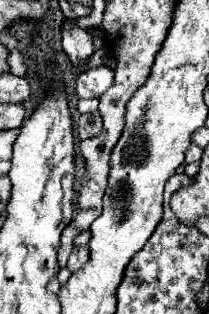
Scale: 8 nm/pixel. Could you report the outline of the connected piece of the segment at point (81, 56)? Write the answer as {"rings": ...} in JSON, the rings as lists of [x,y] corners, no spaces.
{"rings":[[[74,22],[66,24],[62,28],[62,48],[68,54],[70,62],[74,64],[74,72],[82,72],[88,58],[94,54],[94,44],[92,44],[92,36],[88,32],[84,32],[82,28],[78,28]]]}

